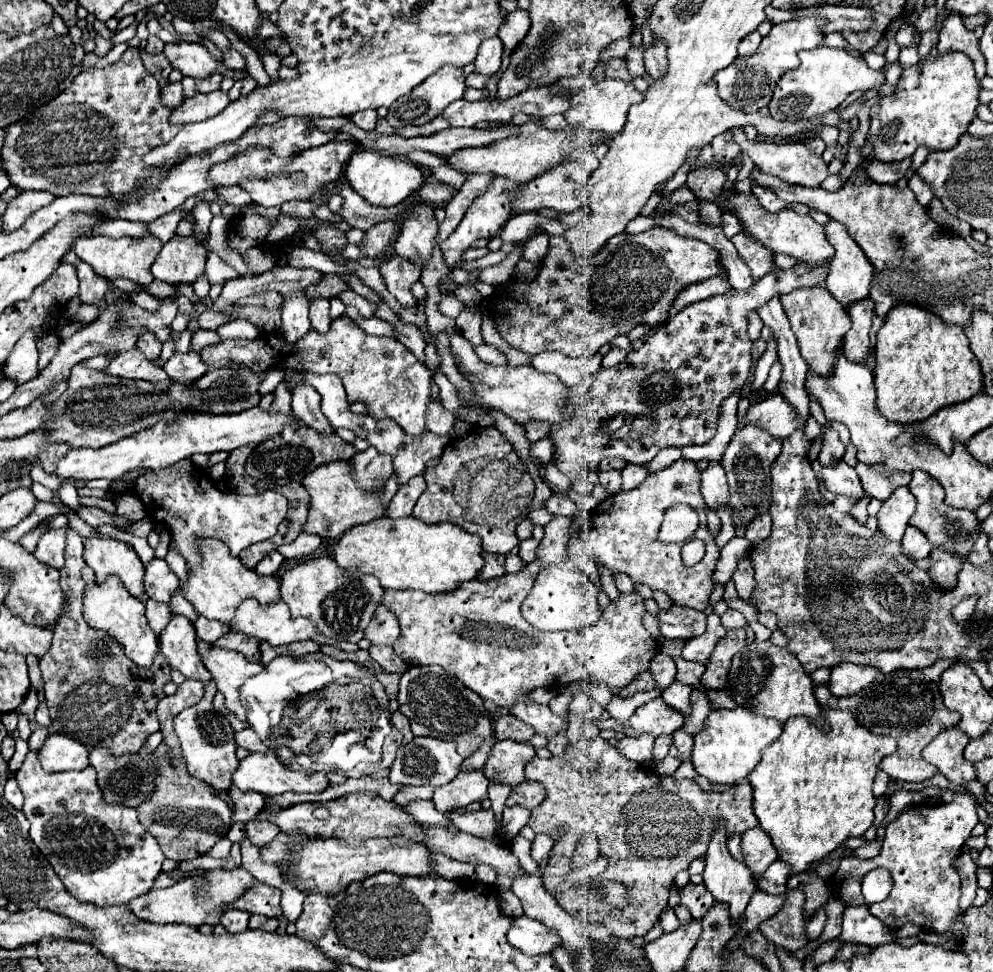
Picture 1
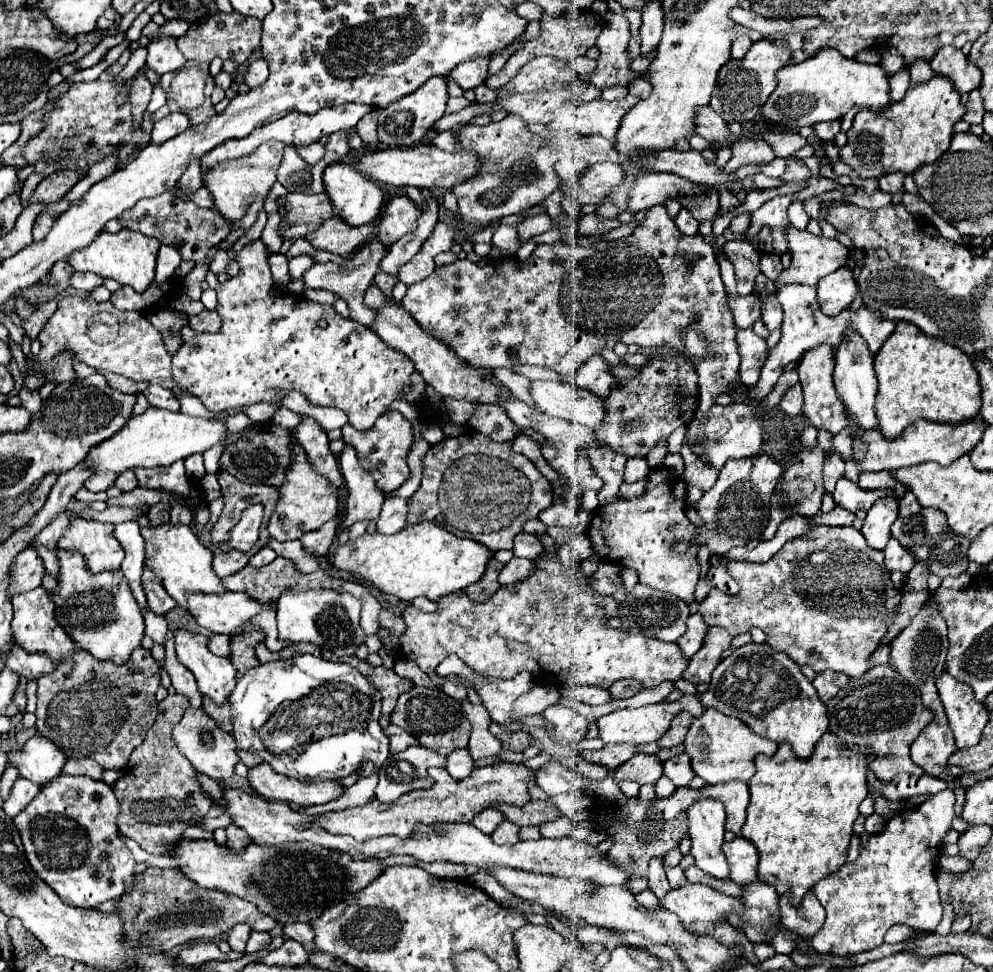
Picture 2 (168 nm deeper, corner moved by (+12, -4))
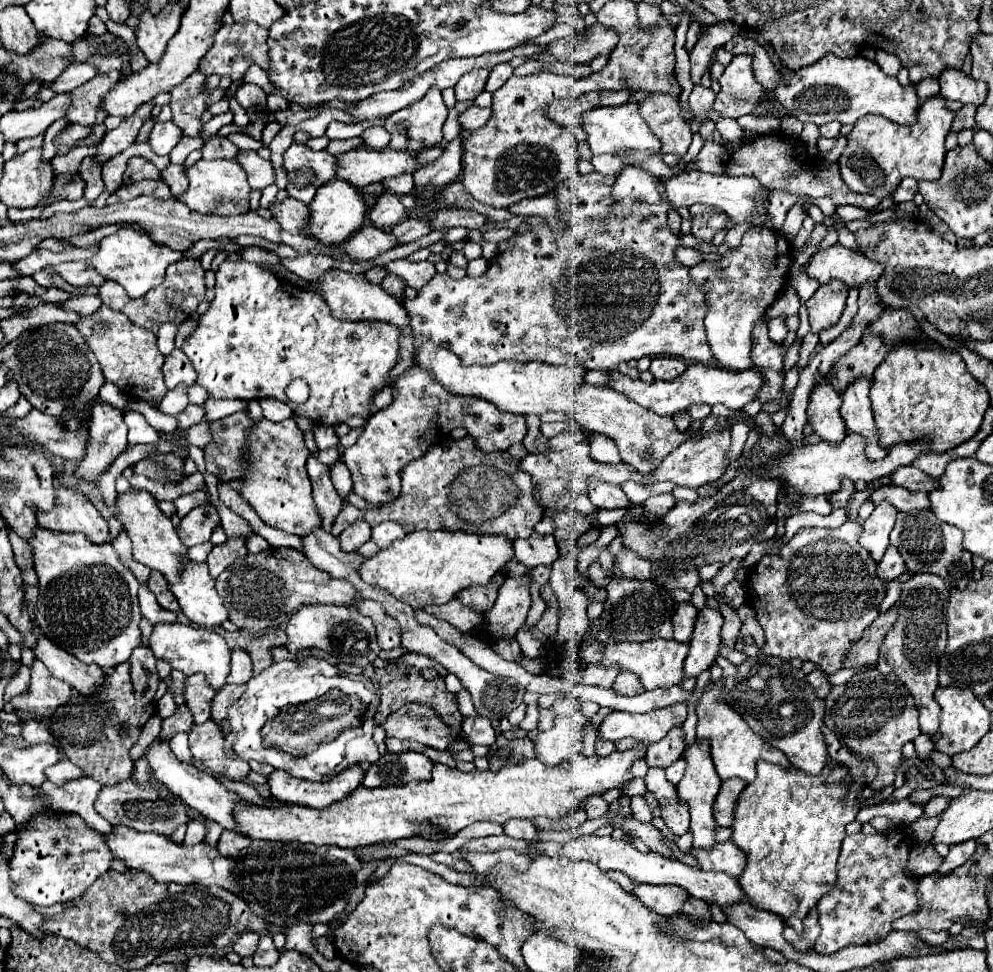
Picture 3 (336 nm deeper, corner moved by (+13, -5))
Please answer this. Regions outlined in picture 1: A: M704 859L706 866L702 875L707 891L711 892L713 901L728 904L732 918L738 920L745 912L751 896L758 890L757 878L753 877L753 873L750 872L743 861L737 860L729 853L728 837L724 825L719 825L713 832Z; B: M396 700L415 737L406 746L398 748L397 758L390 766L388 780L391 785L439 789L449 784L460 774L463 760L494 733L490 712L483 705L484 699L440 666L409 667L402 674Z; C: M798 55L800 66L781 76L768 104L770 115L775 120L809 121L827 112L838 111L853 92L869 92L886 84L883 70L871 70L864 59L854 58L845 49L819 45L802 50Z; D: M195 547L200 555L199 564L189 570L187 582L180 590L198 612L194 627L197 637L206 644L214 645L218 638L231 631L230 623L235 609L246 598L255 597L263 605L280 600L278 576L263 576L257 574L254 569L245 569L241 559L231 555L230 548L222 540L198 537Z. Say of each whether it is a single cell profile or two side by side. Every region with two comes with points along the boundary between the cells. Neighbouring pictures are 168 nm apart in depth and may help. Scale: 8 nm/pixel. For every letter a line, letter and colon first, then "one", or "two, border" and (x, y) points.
A: one
B: two, border (415, 737), (430, 736), (450, 740), (464, 758)
C: one
D: two, border (198, 615), (203, 615), (209, 619), (216, 619), (229, 625)

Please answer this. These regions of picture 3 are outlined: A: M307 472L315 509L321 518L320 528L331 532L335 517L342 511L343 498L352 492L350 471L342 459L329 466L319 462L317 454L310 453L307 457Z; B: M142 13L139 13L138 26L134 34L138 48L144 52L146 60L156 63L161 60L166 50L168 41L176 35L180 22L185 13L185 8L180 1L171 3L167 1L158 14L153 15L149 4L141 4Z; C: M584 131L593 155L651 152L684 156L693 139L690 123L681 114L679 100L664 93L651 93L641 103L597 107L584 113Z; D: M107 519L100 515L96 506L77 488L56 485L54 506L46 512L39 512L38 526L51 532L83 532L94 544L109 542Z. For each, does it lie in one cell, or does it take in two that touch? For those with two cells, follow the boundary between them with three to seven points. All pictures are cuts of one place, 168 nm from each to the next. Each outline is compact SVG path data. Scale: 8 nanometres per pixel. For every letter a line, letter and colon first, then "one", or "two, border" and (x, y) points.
A: two, border (330, 466), (329, 475), (333, 488), (342, 498)
B: one
C: two, border (639, 104), (639, 114), (662, 144), (660, 153)
D: one

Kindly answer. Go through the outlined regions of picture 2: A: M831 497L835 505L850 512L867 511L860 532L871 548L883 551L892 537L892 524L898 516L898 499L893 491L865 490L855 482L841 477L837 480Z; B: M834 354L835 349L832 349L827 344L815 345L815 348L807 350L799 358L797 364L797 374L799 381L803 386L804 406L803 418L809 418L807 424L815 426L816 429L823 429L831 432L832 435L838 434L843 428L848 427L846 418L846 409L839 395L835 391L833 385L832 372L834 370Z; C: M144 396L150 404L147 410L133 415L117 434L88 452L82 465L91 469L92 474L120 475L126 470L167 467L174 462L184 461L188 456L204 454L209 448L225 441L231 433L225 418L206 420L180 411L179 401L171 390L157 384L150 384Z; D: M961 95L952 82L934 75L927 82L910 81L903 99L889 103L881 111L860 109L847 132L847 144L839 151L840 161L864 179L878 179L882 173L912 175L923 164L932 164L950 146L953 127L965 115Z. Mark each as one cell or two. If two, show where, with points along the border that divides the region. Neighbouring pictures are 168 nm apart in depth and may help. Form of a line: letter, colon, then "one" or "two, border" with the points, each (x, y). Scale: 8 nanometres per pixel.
A: two, border (894, 496), (885, 495), (877, 499), (867, 511)
B: one
C: two, border (150, 405), (165, 409), (179, 411)
D: one

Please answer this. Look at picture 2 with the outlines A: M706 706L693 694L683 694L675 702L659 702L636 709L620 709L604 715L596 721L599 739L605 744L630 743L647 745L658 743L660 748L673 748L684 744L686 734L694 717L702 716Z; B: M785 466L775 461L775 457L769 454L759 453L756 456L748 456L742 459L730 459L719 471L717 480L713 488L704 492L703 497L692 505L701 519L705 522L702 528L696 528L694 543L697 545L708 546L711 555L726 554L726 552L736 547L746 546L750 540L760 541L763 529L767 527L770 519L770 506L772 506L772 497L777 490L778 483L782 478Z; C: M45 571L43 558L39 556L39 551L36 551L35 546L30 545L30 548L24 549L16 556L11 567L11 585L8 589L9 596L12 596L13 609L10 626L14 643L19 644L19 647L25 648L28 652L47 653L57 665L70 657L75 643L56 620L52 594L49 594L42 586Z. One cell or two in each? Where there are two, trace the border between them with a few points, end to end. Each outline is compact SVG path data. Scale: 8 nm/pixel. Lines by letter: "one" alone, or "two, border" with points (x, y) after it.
A: two, border (693, 717), (688, 712), (681, 711), (670, 722), (669, 727), (658, 742)
B: one
C: two, border (41, 586), (17, 592), (12, 596)

